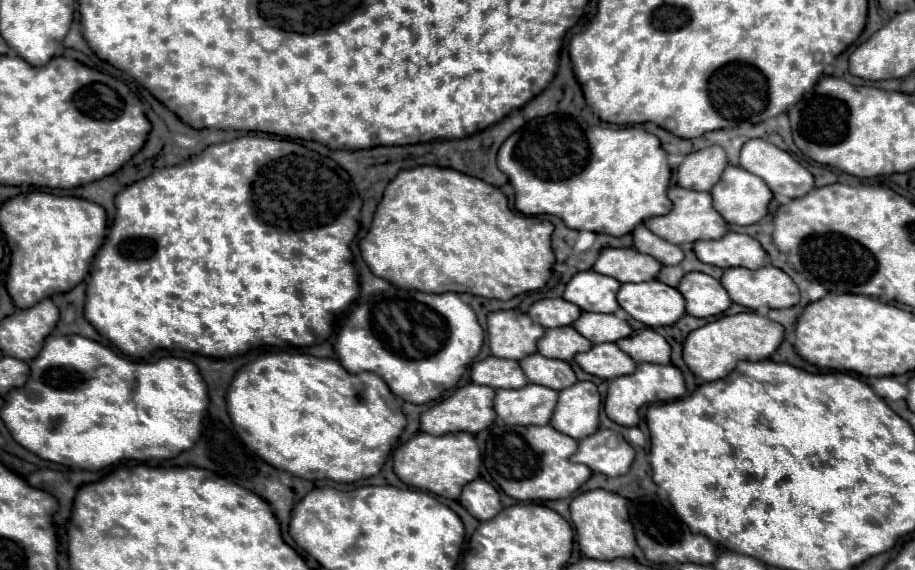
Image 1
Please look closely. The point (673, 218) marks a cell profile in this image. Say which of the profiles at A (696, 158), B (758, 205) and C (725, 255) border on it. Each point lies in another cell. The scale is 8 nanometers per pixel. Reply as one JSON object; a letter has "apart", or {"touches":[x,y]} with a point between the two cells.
{"A":{"touches":[690,188]},"B":{"touches":[718,210]},"C":{"touches":[711,239]}}

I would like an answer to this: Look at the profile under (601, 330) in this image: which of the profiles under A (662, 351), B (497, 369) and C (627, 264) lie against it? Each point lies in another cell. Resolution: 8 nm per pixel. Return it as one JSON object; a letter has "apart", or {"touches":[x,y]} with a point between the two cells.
{"A":{"touches":[624,336]},"B":"apart","C":"apart"}

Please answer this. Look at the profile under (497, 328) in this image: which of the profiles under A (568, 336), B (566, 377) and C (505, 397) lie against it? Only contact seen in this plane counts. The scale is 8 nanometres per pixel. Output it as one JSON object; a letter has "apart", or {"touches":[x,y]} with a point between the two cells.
{"A":{"touches":[539,339]},"B":{"touches":[528,356]},"C":"apart"}

